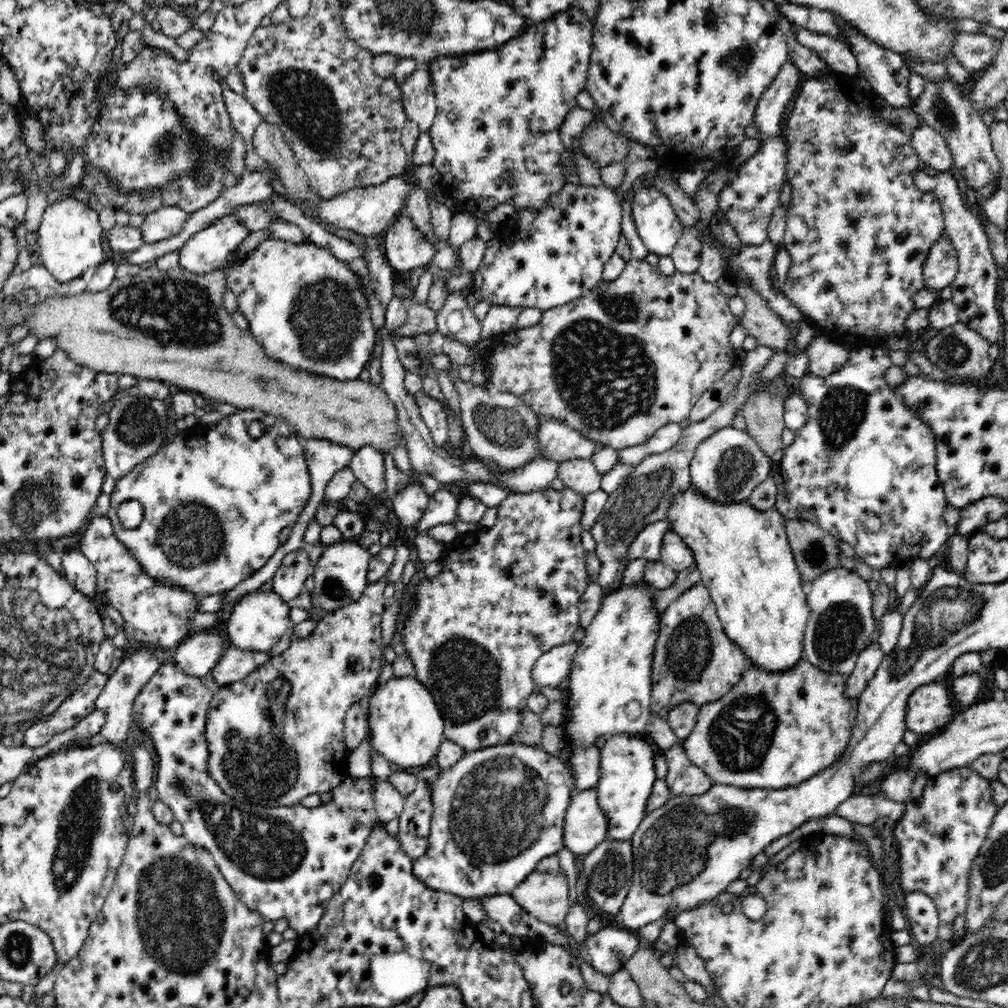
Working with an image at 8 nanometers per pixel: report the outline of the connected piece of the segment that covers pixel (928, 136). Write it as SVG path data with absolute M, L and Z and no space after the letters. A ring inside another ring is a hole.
M922 123L919 128L913 129L911 140L912 147L916 150L918 157L928 167L934 168L940 173L953 171L950 148L934 128Z

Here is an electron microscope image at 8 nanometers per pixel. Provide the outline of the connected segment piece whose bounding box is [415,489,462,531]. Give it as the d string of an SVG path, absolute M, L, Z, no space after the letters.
M440 489L430 498L428 506L424 509L424 514L417 522L417 531L428 531L432 526L438 524L448 524L456 521L459 500L462 497L454 495L451 491Z

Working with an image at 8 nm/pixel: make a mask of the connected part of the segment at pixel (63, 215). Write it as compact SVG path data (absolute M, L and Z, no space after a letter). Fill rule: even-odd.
M64 199L49 204L37 230L40 263L59 283L88 277L89 273L104 260L103 231L98 213L91 209L90 205L76 199Z

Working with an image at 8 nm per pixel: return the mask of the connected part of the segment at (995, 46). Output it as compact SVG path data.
M956 32L952 53L968 72L976 75L992 64L1000 47L998 38L982 33Z

